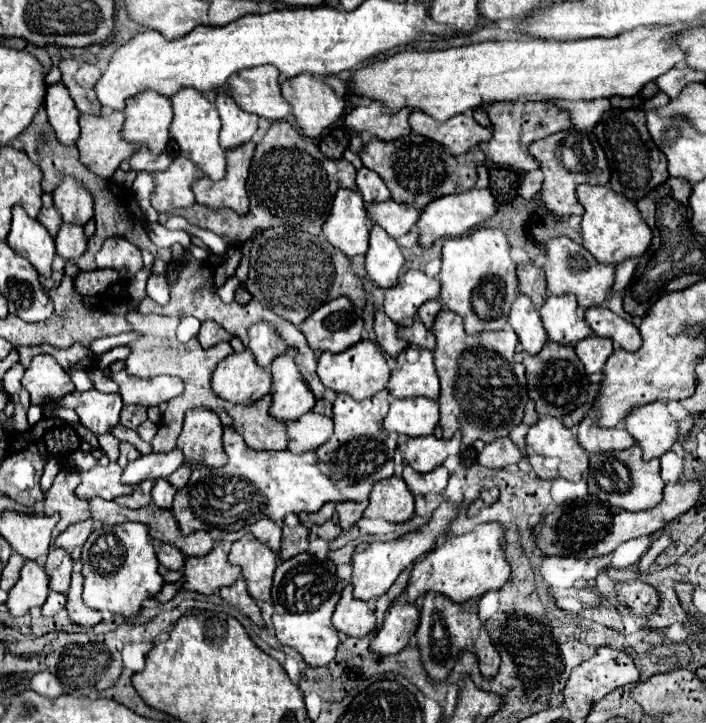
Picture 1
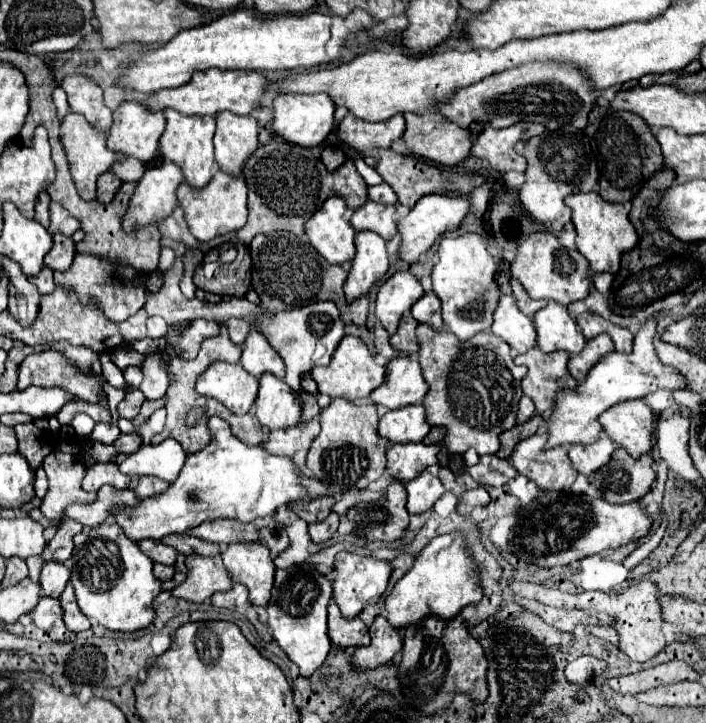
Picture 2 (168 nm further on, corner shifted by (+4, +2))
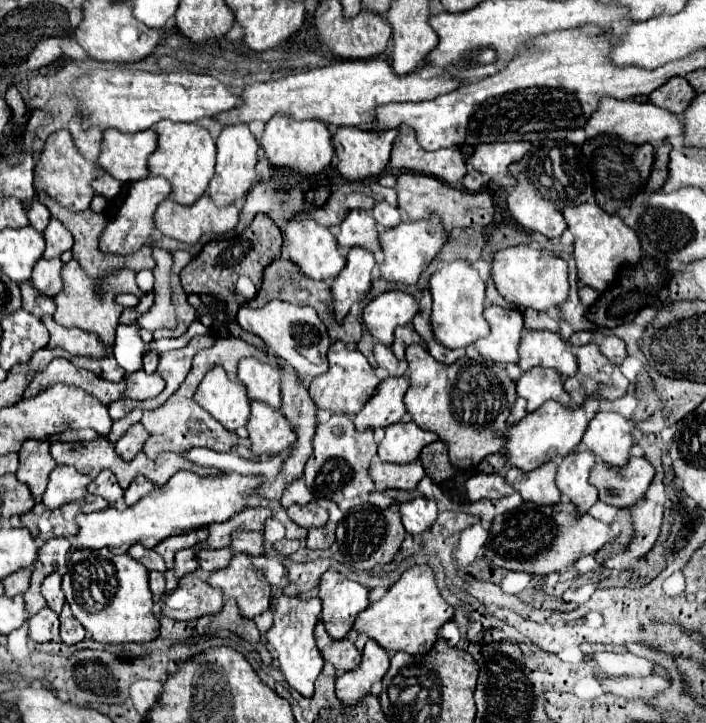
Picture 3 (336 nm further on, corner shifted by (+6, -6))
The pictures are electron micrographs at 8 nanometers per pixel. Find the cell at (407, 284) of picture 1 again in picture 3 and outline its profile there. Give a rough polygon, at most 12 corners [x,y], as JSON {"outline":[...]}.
{"outline":[[404,291],[372,299],[362,313],[378,343],[392,345],[394,329],[418,313]]}

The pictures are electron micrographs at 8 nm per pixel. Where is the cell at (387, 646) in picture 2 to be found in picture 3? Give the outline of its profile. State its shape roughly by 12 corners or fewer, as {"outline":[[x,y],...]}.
{"outline":[[368,641],[360,667],[338,675],[336,697],[346,707],[386,675],[390,655]]}

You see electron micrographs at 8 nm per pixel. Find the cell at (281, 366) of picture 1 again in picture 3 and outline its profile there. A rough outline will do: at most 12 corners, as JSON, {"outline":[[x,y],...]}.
{"outline":[[252,401],[246,429],[254,455],[296,443],[282,411]]}

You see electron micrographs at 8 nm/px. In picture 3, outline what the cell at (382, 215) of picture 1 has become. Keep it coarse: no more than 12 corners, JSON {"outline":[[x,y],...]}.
{"outline":[[350,211],[340,223],[340,249],[380,251],[370,211]]}

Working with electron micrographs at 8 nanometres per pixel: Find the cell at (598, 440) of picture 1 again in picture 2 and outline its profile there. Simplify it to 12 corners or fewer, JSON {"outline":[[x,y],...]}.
{"outline":[[596,443],[570,445],[572,467],[588,477],[608,463],[616,443]]}

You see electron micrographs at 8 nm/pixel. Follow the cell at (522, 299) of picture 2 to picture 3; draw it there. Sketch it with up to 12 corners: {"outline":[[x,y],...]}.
{"outline":[[524,311],[528,331],[560,333],[558,323],[548,313]]}

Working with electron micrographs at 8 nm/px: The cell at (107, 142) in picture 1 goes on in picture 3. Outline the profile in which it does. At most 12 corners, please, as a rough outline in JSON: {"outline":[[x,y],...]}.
{"outline":[[70,131],[46,139],[34,189],[86,211],[98,165],[76,151]]}

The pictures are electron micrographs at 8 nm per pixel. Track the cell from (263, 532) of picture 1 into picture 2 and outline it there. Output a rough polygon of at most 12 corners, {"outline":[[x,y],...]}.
{"outline":[[218,519],[188,531],[210,543],[258,541],[258,527]]}

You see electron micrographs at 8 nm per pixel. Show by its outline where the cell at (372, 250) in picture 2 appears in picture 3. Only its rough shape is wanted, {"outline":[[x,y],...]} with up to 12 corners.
{"outline":[[352,247],[332,281],[334,319],[342,323],[352,303],[370,291],[376,261]]}

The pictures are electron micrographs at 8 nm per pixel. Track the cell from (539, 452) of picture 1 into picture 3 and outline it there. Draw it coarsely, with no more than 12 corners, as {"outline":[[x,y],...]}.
{"outline":[[552,461],[530,473],[510,469],[506,481],[522,499],[538,505],[558,503]]}

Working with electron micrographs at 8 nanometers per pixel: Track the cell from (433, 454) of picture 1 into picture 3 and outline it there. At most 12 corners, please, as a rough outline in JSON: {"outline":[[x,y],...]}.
{"outline":[[374,459],[376,491],[412,491],[424,473],[420,461],[392,465]]}

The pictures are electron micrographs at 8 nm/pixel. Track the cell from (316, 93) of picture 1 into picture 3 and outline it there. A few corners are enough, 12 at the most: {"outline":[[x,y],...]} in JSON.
{"outline":[[272,117],[260,145],[274,167],[320,175],[334,157],[326,123]]}

